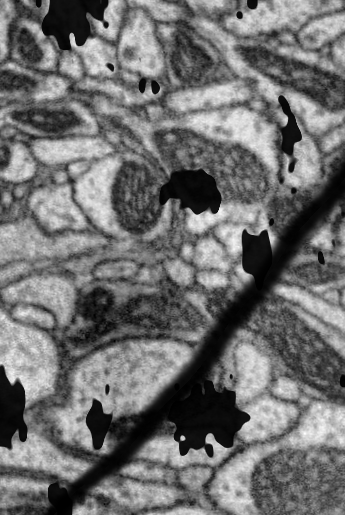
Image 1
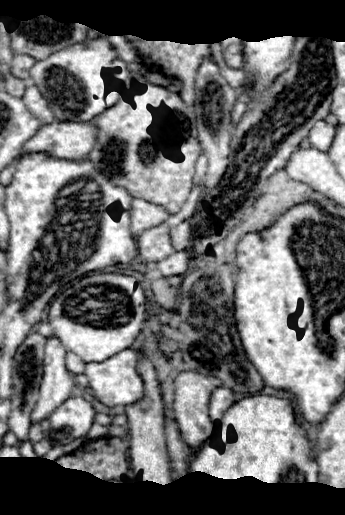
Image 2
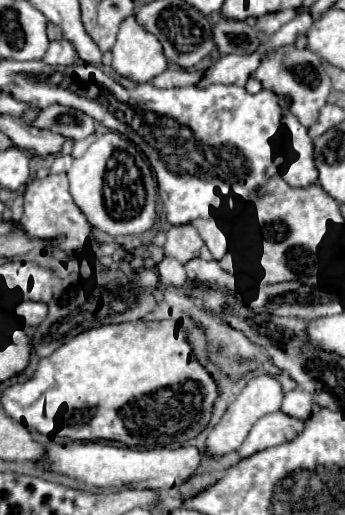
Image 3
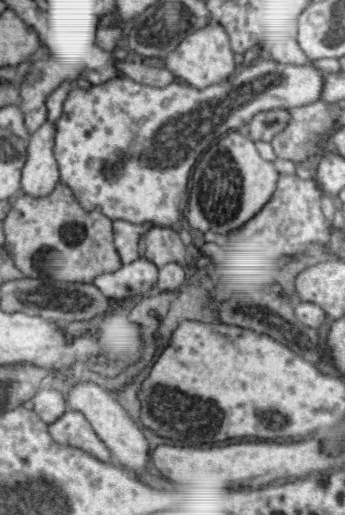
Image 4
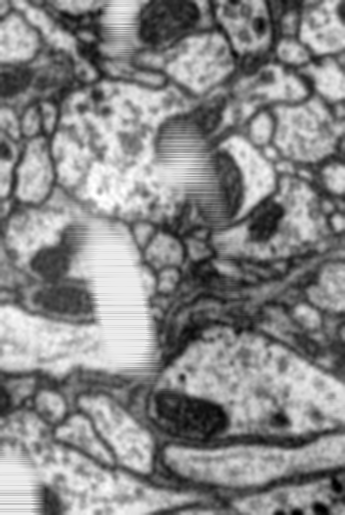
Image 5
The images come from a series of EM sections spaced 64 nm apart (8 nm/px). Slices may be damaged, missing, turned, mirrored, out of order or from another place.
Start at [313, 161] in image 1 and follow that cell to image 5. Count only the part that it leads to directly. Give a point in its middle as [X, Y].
[35, 174]

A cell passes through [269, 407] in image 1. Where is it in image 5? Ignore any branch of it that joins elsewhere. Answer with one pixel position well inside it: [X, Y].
[77, 430]

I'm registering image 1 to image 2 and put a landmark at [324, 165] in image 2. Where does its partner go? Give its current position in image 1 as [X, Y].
[250, 389]

